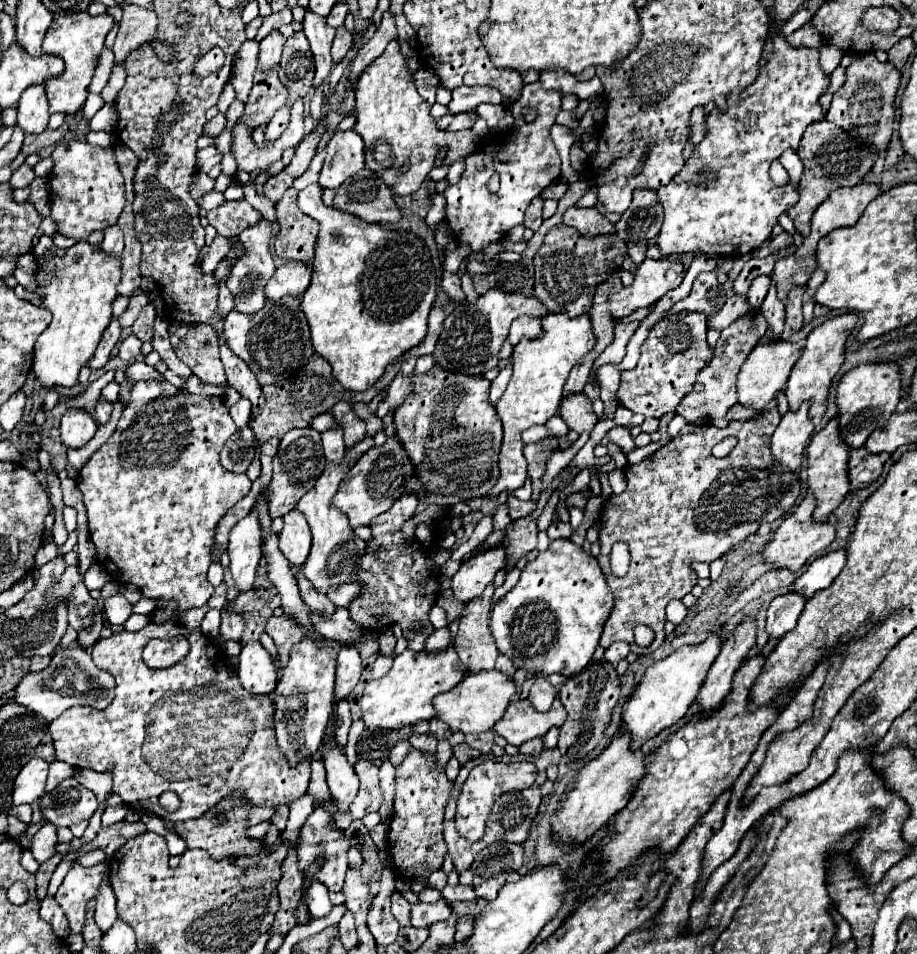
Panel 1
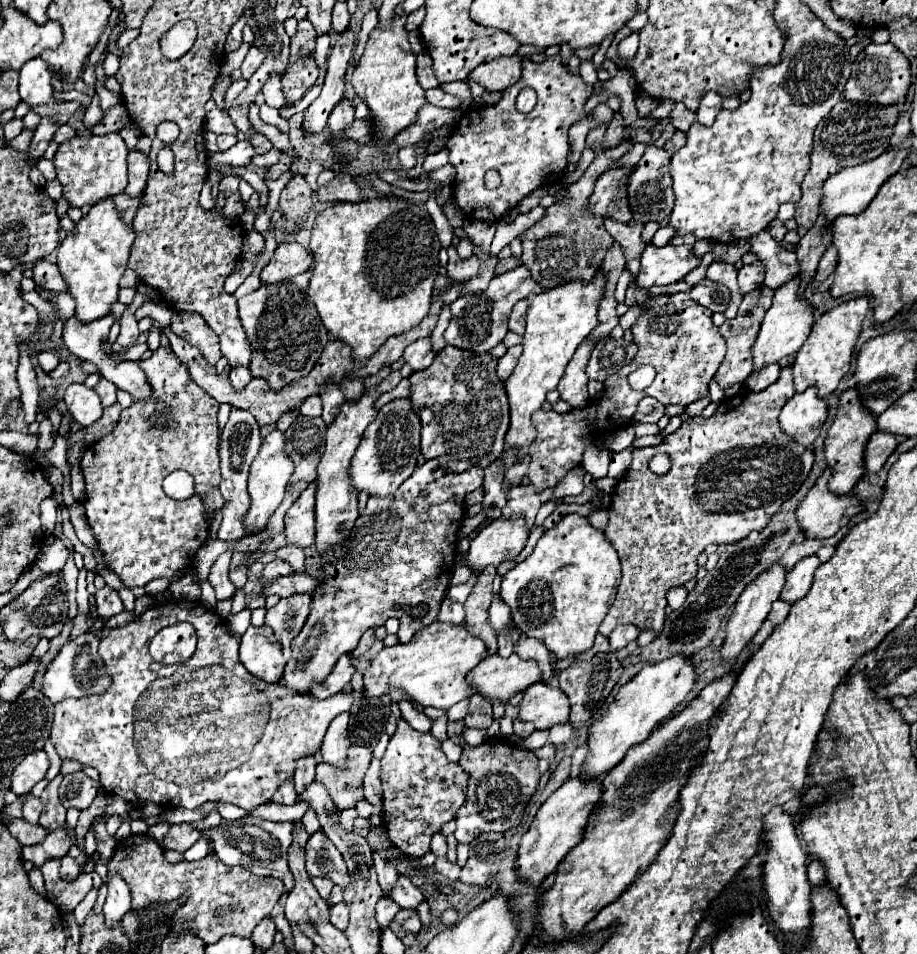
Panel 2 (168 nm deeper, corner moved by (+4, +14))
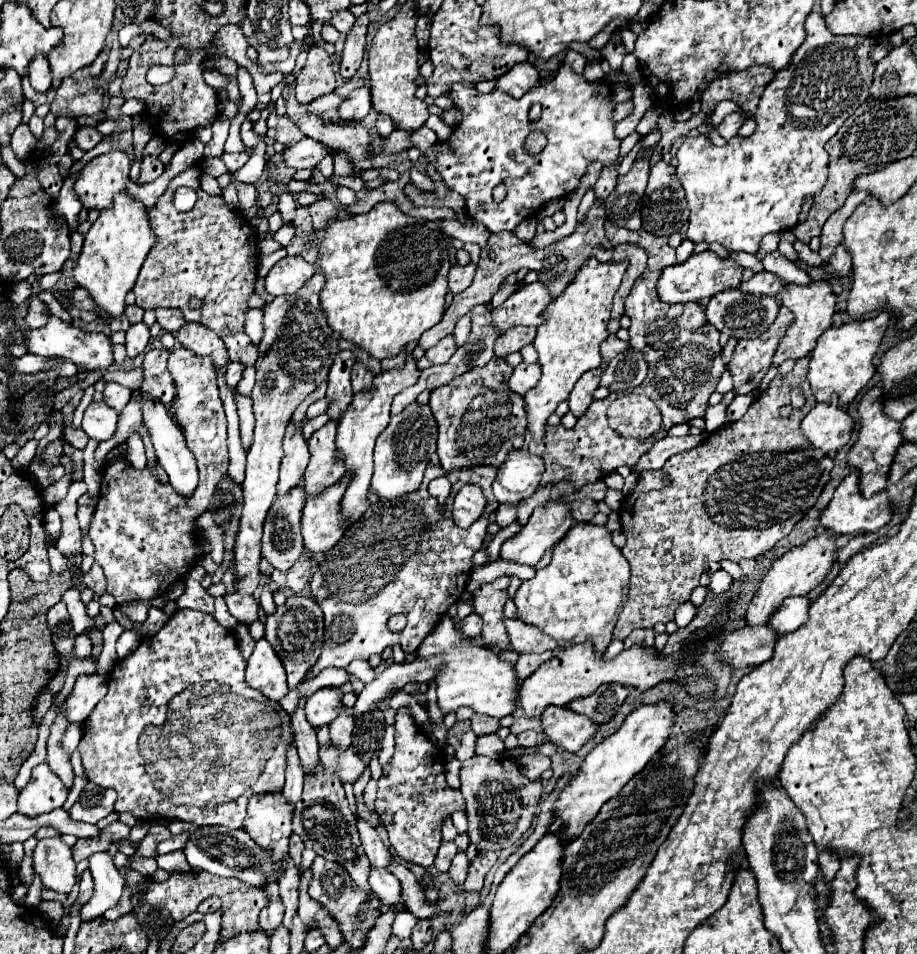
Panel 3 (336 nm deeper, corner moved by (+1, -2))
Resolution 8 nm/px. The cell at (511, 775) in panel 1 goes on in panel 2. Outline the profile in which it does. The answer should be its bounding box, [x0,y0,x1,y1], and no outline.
[381,718,469,858]

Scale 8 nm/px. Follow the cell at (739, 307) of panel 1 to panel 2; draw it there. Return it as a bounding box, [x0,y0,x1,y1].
[737,262,765,294]

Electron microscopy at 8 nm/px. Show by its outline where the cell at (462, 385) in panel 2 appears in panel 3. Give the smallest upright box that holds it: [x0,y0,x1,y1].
[430,358,524,472]

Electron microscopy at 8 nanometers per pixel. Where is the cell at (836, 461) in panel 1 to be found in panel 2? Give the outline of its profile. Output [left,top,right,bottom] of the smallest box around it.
[825,388,877,494]

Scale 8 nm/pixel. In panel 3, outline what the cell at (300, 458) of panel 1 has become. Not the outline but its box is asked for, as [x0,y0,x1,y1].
[302,420,344,498]

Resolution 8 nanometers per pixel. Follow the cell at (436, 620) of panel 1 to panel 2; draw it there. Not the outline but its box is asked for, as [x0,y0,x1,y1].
[447,571,481,604]

